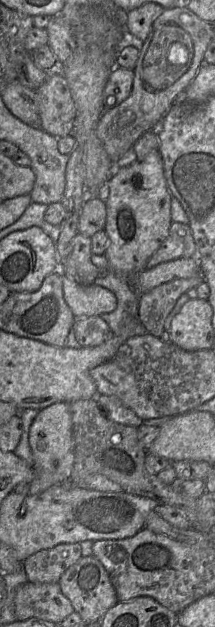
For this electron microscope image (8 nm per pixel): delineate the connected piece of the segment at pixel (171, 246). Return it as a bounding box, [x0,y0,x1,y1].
[146,221,197,269]

